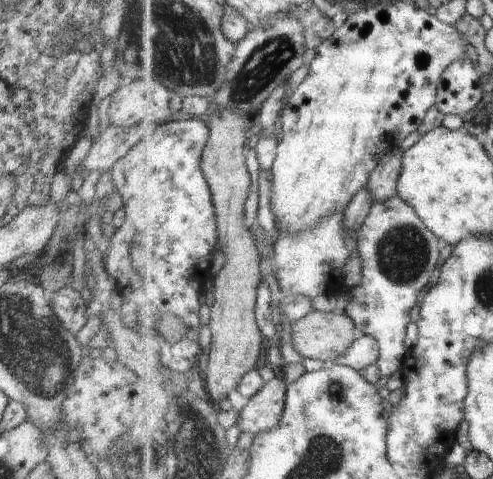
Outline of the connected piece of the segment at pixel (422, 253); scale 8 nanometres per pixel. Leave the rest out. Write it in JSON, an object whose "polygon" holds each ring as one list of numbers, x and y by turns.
{"polygon":[[399,195,386,201,376,201,372,212,360,230,359,254,363,261,364,282,352,288,351,296,342,303,347,313,365,335,374,336,381,349,377,363,381,372,392,377,404,368,410,349,406,348,406,328,412,322,412,310,418,306,420,292,430,284,444,242,416,213,410,203]]}

